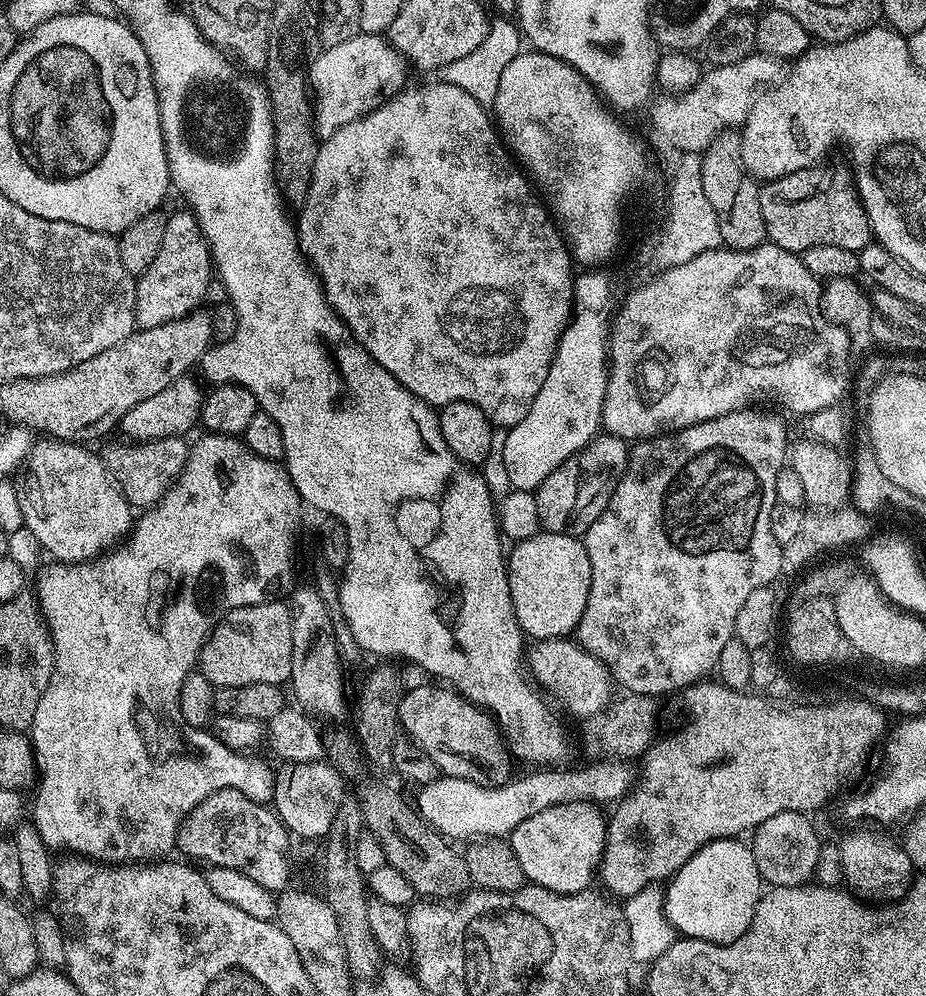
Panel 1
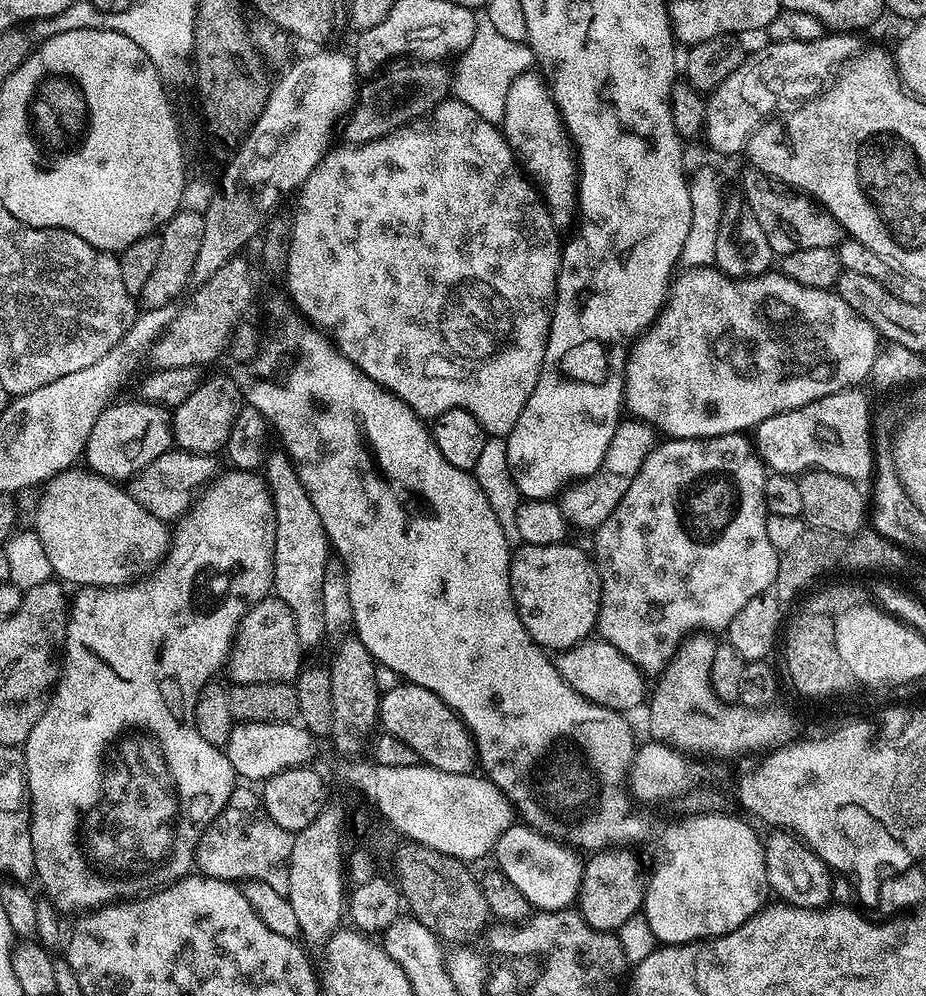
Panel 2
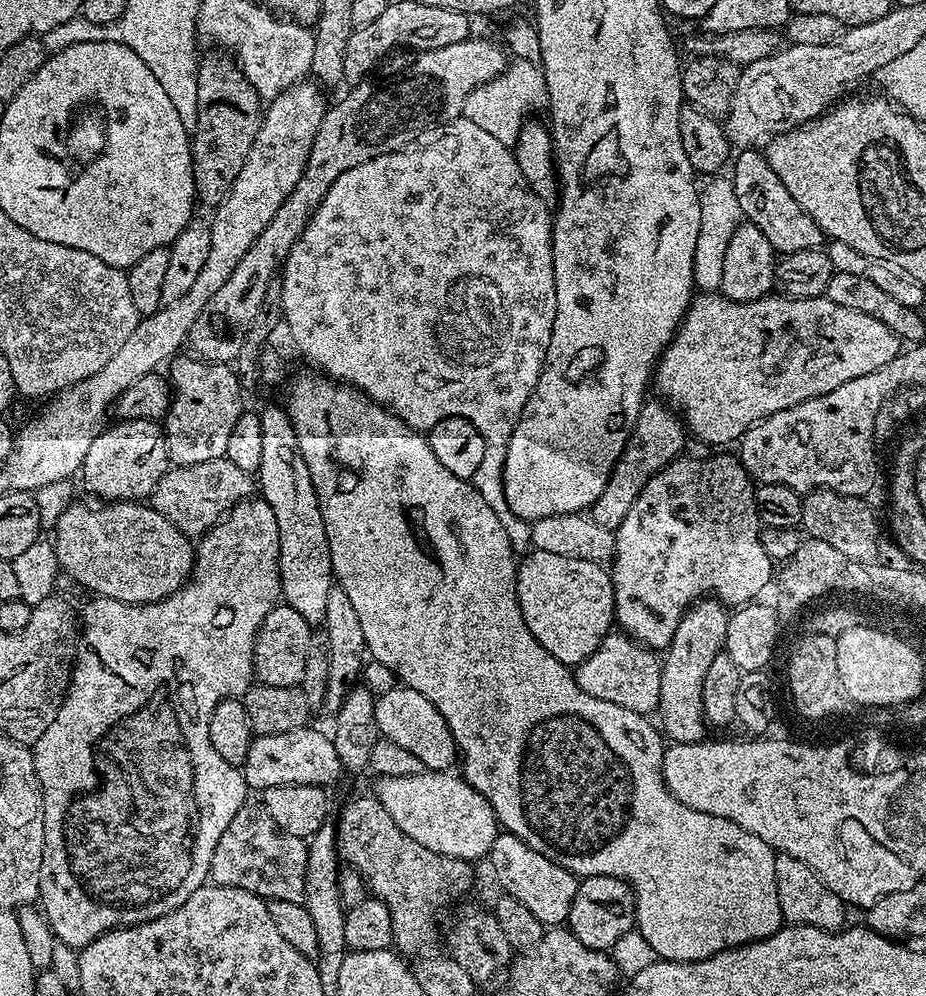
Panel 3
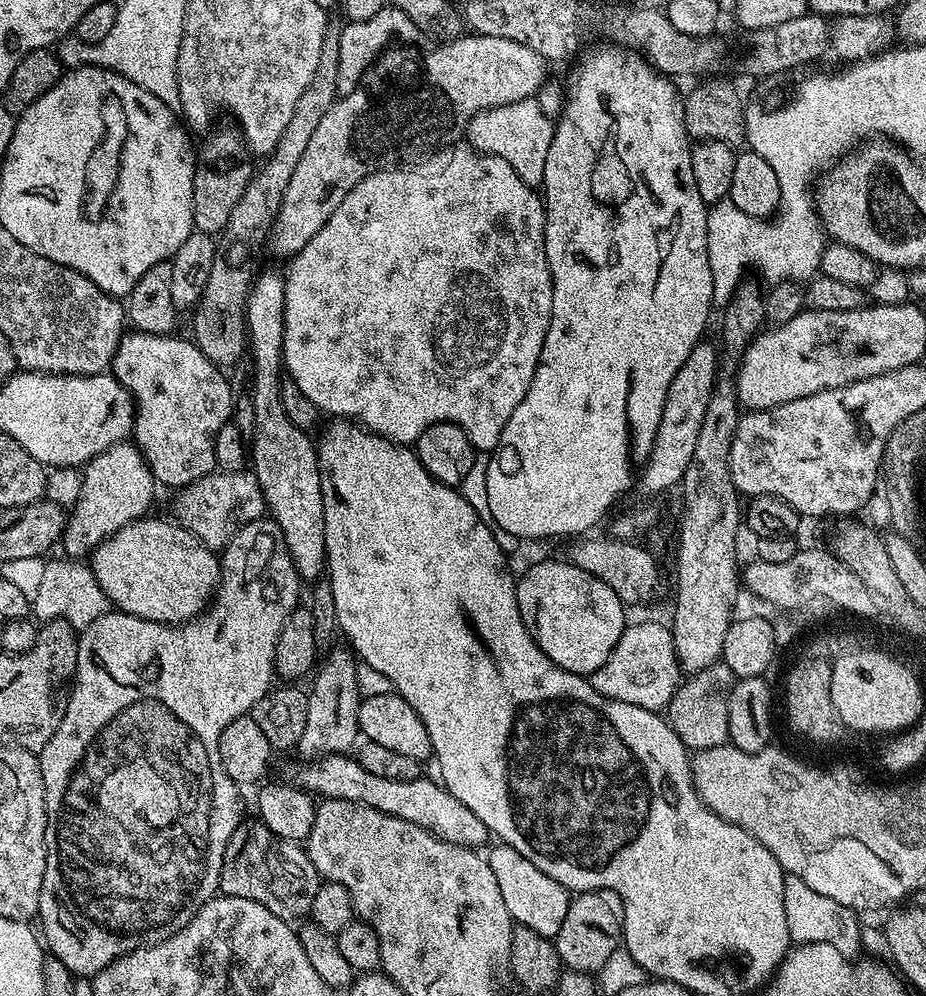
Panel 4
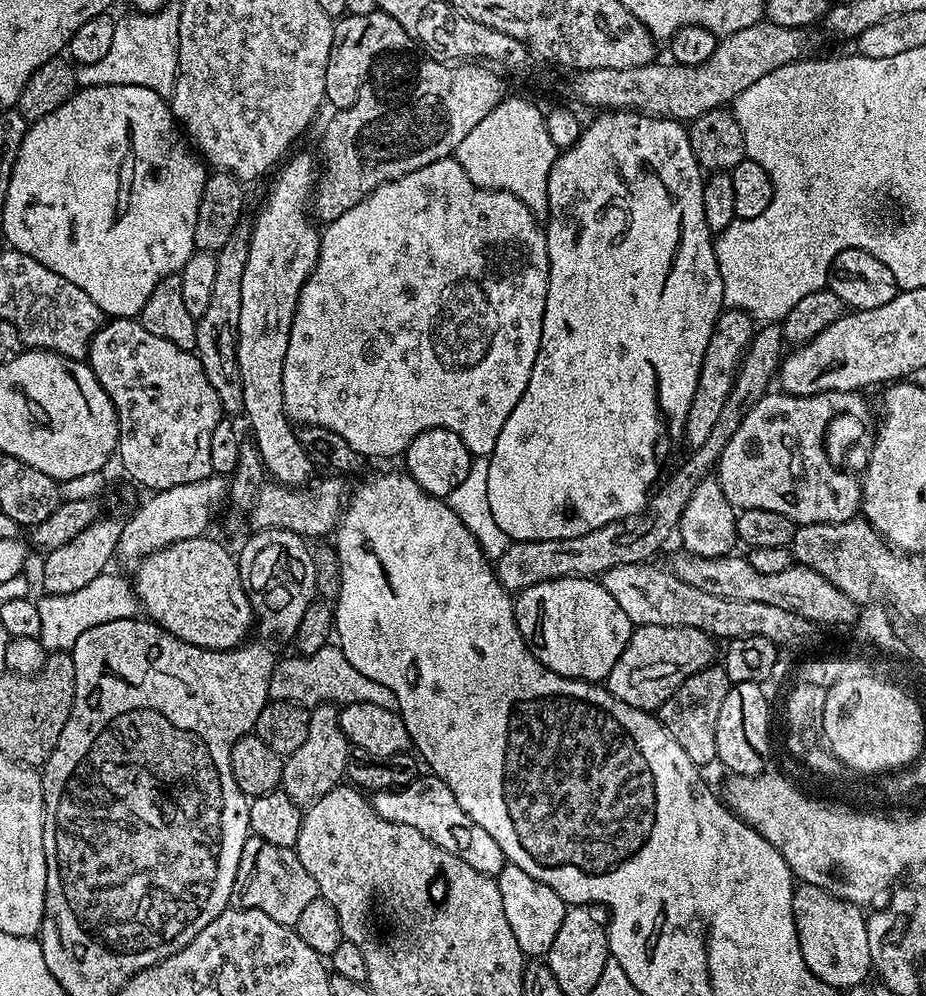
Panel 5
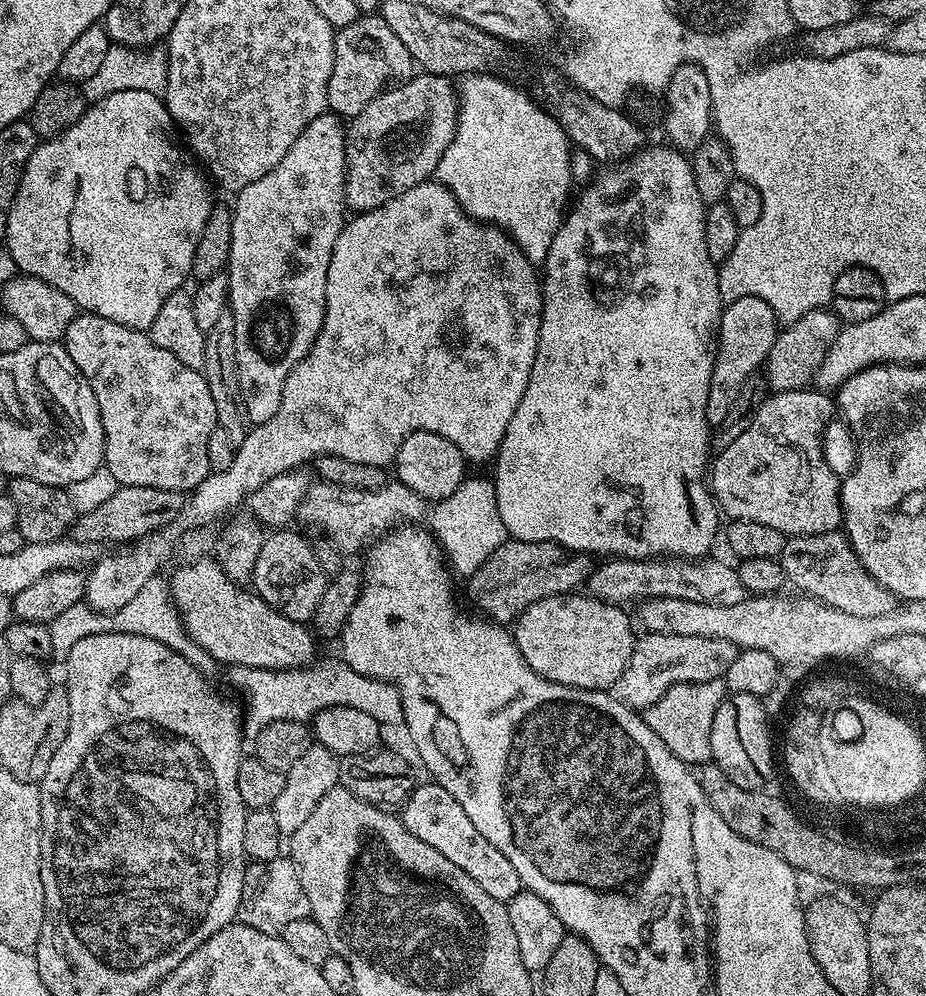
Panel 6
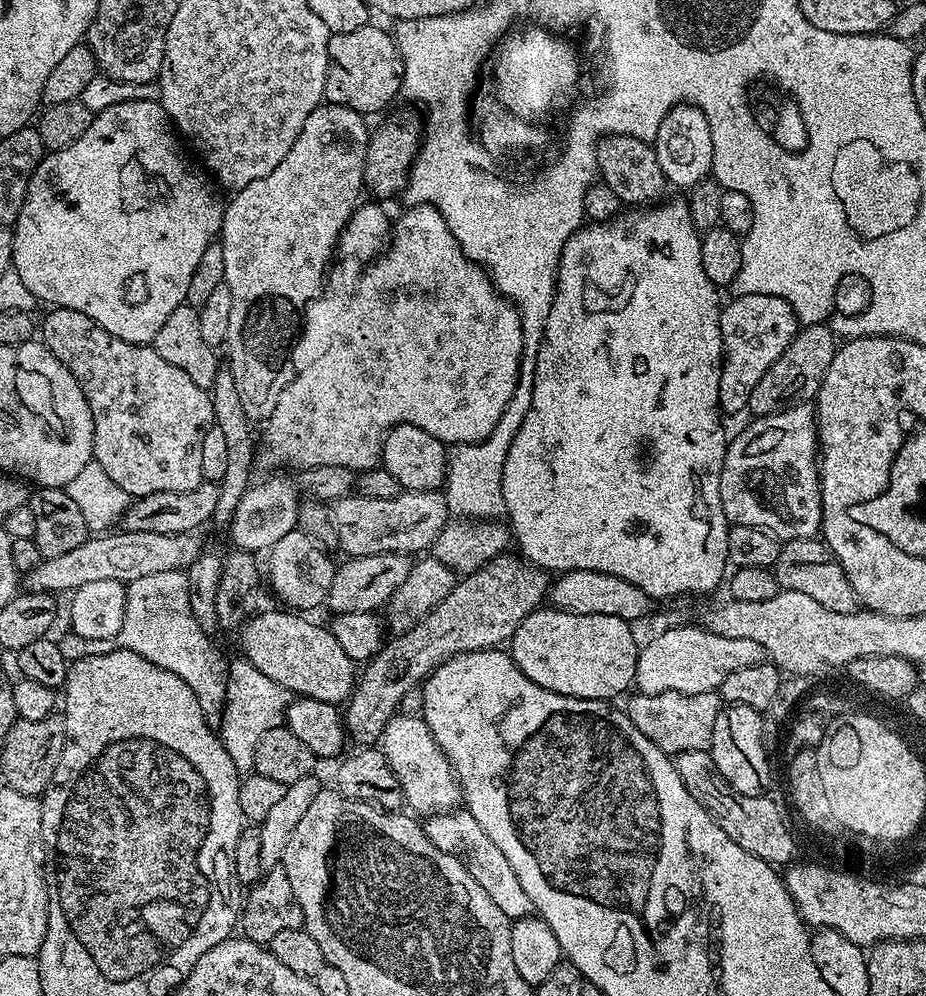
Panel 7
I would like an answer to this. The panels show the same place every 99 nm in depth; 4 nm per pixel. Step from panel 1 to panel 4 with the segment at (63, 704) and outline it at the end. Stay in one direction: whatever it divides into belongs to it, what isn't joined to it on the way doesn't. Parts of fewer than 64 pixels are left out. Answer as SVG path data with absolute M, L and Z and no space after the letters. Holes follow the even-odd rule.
M261 518L239 528L232 536L232 539L228 541L228 545L222 549L222 555L220 556L220 584L216 588L216 595L212 597L208 607L199 616L195 616L192 620L187 620L184 624L159 624L153 620L143 620L119 610L109 610L102 613L96 620L90 622L87 628L79 633L78 639L80 645L78 646L76 675L68 697L66 714L62 718L60 725L54 730L50 742L46 742L46 746L38 754L40 769L42 770L42 782L46 790L46 818L48 819L46 822L46 874L42 878L38 921L40 920L41 925L39 924L39 927L42 929L42 940L46 945L47 951L58 962L62 962L63 966L68 967L73 977L91 978L96 976L106 966L110 966L110 962L114 962L120 956L125 956L128 952L135 950L135 948L160 944L166 938L178 934L178 930L182 930L182 926L186 926L190 922L190 918L194 918L194 914L198 914L200 907L220 892L220 875L222 874L222 862L226 854L228 839L230 838L230 834L234 834L234 830L239 826L242 819L242 813L240 813L240 793L242 792L238 785L231 780L230 775L226 774L226 770L223 769L222 758L219 756L218 750L219 735L235 719L238 719L240 716L249 715L252 707L273 687L278 634L284 629L284 623L292 617L292 611L301 603L300 587L302 587L302 581L298 573L296 573L294 562L290 558L290 550L286 546L286 538L282 538L282 530L276 525L275 520Z

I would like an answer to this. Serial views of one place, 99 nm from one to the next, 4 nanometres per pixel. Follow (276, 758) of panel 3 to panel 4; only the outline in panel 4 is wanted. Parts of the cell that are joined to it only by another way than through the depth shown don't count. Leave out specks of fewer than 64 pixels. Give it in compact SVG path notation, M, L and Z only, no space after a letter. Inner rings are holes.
M352 754L322 756L300 763L304 764L297 766L294 784L309 794L370 806L382 814L414 822L414 826L425 828L448 844L480 850L489 843L487 840L490 840L490 833L482 818L478 818L474 810L466 810L466 806L462 806L462 802L458 802L458 798L454 798L454 794L447 792L444 785L435 779L432 781L421 778L410 782L397 782L395 778L381 778L379 774L370 774L370 770L365 770Z

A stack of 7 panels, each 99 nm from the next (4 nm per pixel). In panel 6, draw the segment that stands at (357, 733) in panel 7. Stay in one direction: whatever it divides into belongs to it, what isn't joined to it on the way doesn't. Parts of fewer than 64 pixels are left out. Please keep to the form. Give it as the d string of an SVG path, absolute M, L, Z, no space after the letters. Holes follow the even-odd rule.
M509 538L490 554L477 572L467 577L468 596L476 607L473 609L497 624L508 626L527 608L534 606L534 602L574 592L587 585L593 567L593 557L587 552L572 552L552 540L530 542Z

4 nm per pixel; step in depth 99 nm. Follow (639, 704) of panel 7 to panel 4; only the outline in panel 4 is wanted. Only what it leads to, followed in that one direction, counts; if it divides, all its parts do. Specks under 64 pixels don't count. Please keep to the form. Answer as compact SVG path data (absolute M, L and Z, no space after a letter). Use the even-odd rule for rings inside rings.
M709 662L701 672L693 672L672 695L666 709L666 719L684 747L693 753L729 743L730 694L737 676L723 662Z

